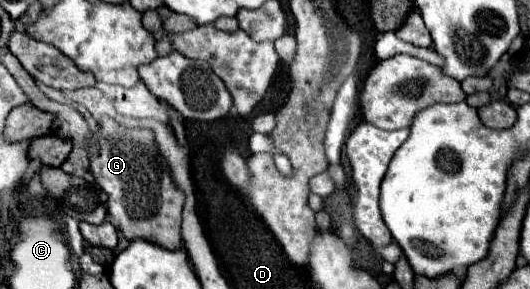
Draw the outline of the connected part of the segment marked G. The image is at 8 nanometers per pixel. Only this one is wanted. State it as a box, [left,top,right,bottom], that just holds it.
[91,119,183,251]

